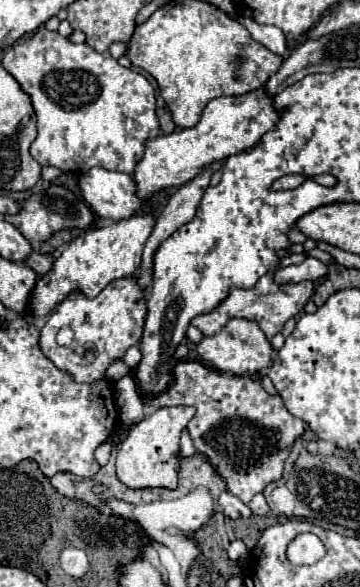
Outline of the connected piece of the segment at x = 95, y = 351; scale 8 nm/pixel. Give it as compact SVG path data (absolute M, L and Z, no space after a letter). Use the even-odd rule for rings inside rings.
M136 277L116 279L94 299L86 299L82 293L72 293L66 301L62 301L40 331L40 351L44 351L44 355L60 371L72 375L76 383L96 383L100 379L110 381L106 377L106 369L116 359L122 359L132 345L140 343L144 319L146 299L144 291L136 283ZM64 325L70 325L70 329L74 331L74 347L70 351L64 351L64 347L56 343L56 333Z

